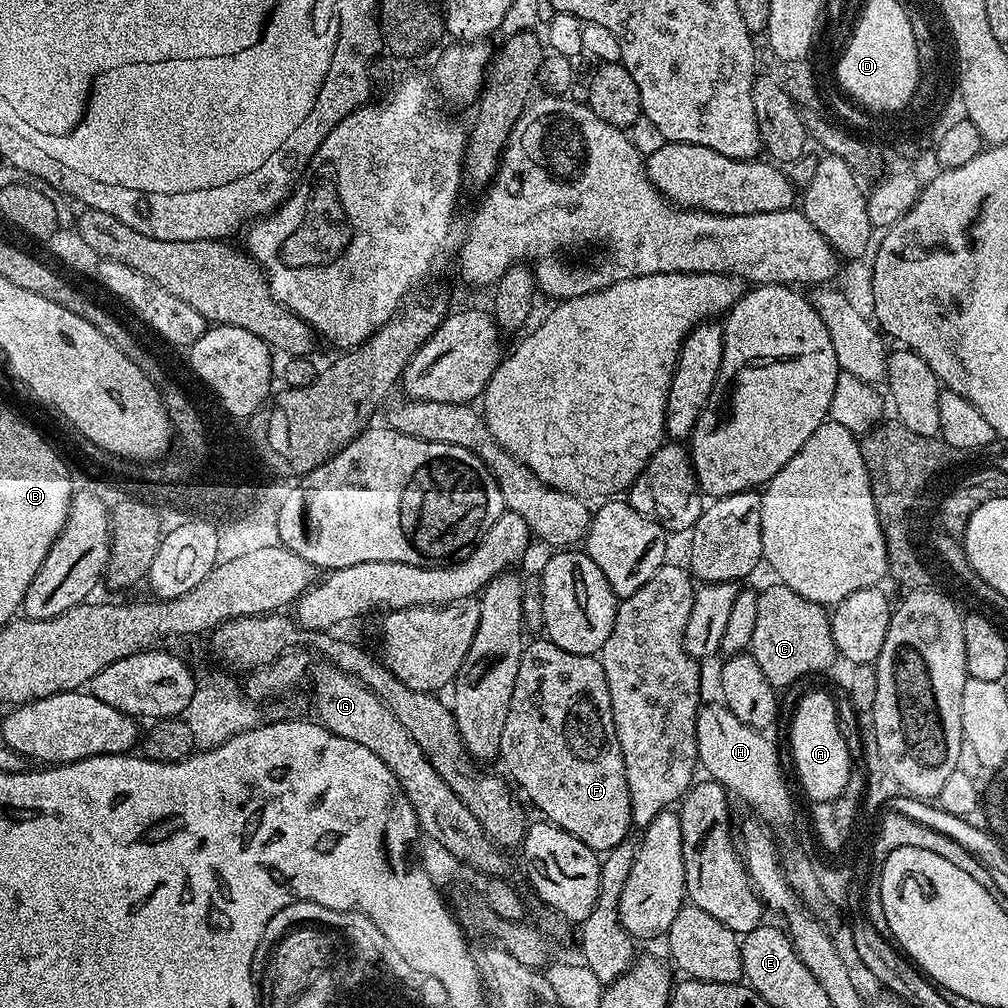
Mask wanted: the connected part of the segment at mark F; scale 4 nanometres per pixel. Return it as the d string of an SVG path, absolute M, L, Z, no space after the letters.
M536 638L525 647L522 654L522 662L518 666L518 674L514 682L514 698L510 698L510 714L506 714L506 726L502 730L502 742L500 743L499 763L504 763L504 768L516 779L515 787L525 792L532 799L536 808L541 808L543 819L557 824L559 828L565 828L574 838L586 842L598 854L607 854L613 848L619 846L624 840L629 839L633 831L632 807L630 806L630 790L626 782L626 766L622 758L622 746L618 746L618 734L614 730L614 714L610 706L610 686L606 686L606 674L602 670L599 659L596 656L583 656L582 654L570 654L558 646L554 646L547 638Z

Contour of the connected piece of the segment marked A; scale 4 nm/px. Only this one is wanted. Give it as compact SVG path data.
M816 692L797 702L796 713L792 716L792 733L788 740L792 743L792 760L796 763L800 788L809 796L809 801L822 803L843 797L849 791L852 756L840 733L840 716L836 713L836 704L826 693Z

